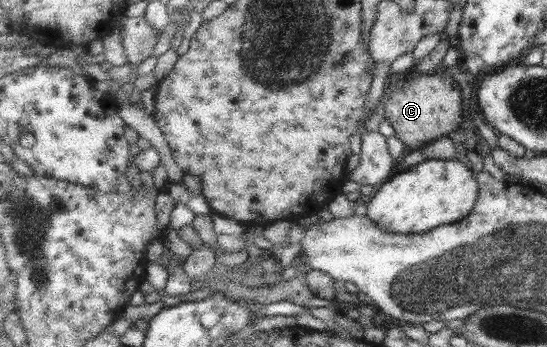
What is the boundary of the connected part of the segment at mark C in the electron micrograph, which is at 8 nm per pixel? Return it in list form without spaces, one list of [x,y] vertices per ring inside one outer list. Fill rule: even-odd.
[[[437,70],[433,74],[422,74],[413,80],[405,82],[402,77],[395,77],[399,82],[395,85],[389,98],[385,99],[385,119],[394,127],[396,136],[410,149],[419,151],[434,143],[434,139],[439,135],[444,136],[451,131],[456,131],[464,123],[464,109],[462,109],[462,89],[460,85],[450,77],[449,74]]]

